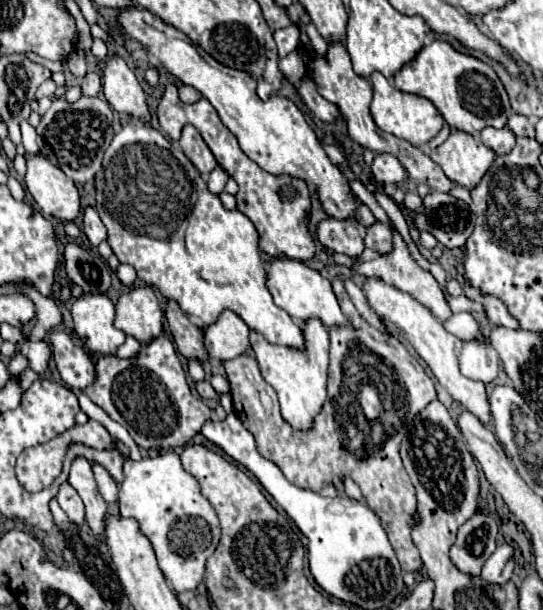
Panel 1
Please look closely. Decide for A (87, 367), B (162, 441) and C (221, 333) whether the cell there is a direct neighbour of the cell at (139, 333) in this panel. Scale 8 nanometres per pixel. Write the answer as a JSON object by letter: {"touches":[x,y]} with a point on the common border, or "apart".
{"A":"apart","B":{"touches":[152,339]},"C":"apart"}

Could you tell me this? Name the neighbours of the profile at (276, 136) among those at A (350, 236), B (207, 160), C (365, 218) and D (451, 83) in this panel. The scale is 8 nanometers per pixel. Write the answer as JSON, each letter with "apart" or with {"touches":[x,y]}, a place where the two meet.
{"A":{"touches":[341,218]},"B":"apart","C":{"touches":[355,208]},"D":"apart"}

